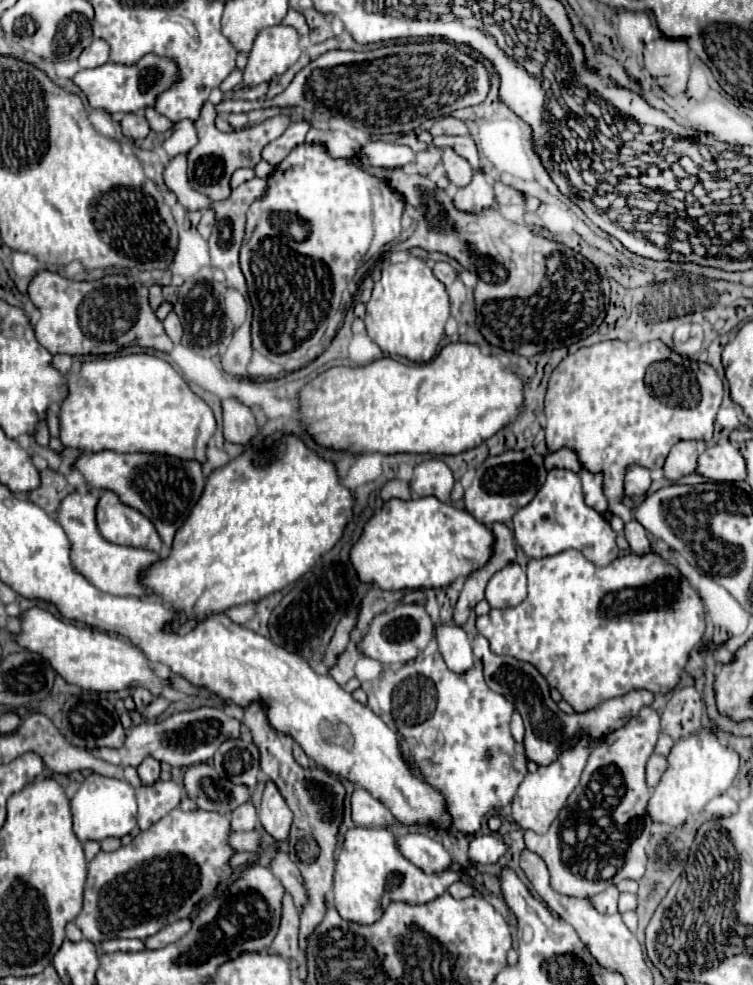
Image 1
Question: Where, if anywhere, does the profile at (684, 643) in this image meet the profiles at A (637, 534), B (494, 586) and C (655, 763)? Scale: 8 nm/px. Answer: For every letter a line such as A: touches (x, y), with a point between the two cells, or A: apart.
A: touches (640, 552)
B: touches (522, 601)
C: apart

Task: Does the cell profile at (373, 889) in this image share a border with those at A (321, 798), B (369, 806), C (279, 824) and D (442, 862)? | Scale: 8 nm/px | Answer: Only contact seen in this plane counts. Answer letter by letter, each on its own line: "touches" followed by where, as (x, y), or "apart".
A: touches (333, 874)
B: touches (371, 826)
C: apart
D: touches (414, 863)

